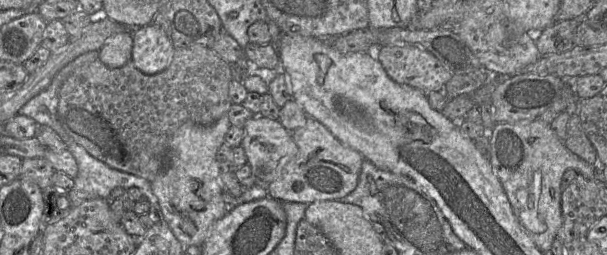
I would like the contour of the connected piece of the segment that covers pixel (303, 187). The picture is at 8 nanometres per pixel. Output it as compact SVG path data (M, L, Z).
M307 117L306 124L291 132L298 153L282 165L277 176L267 185L268 196L280 202L311 204L319 200L336 200L352 192L365 159L361 153L342 144L322 123Z

